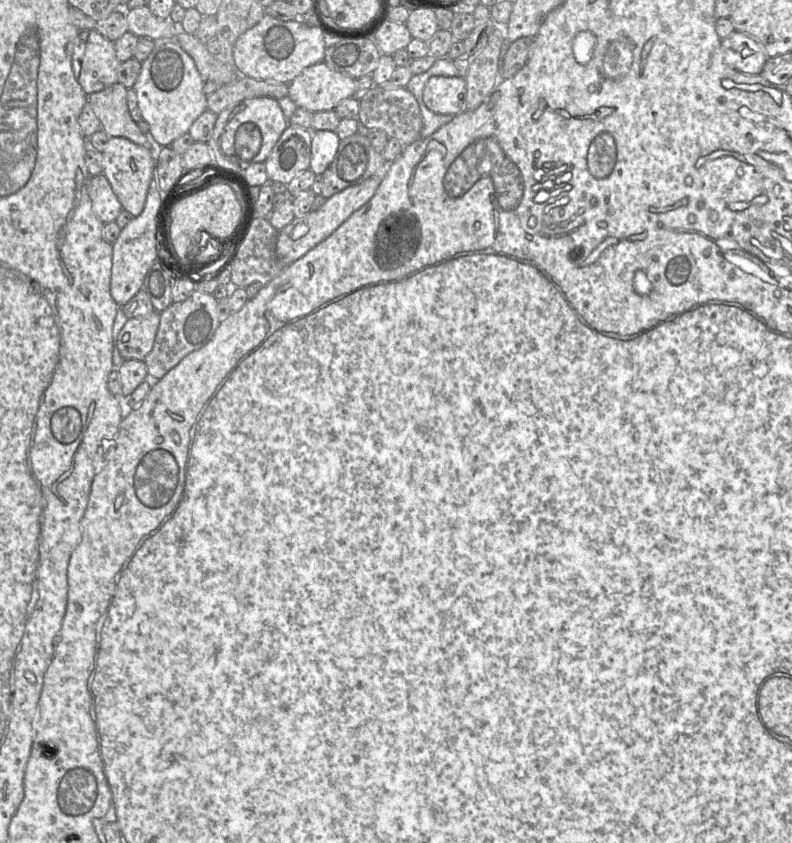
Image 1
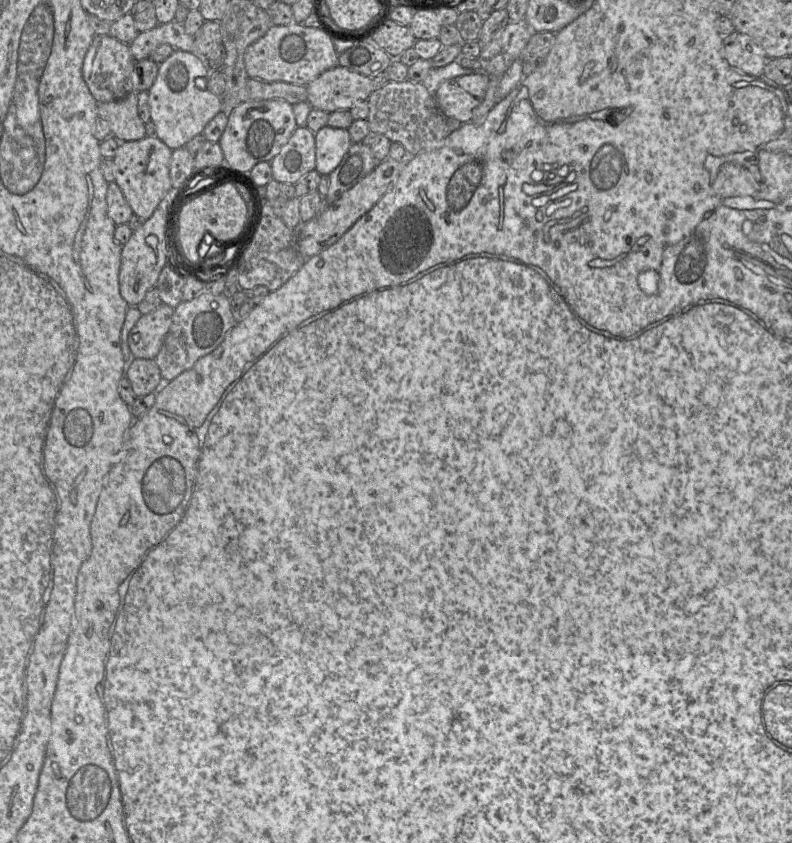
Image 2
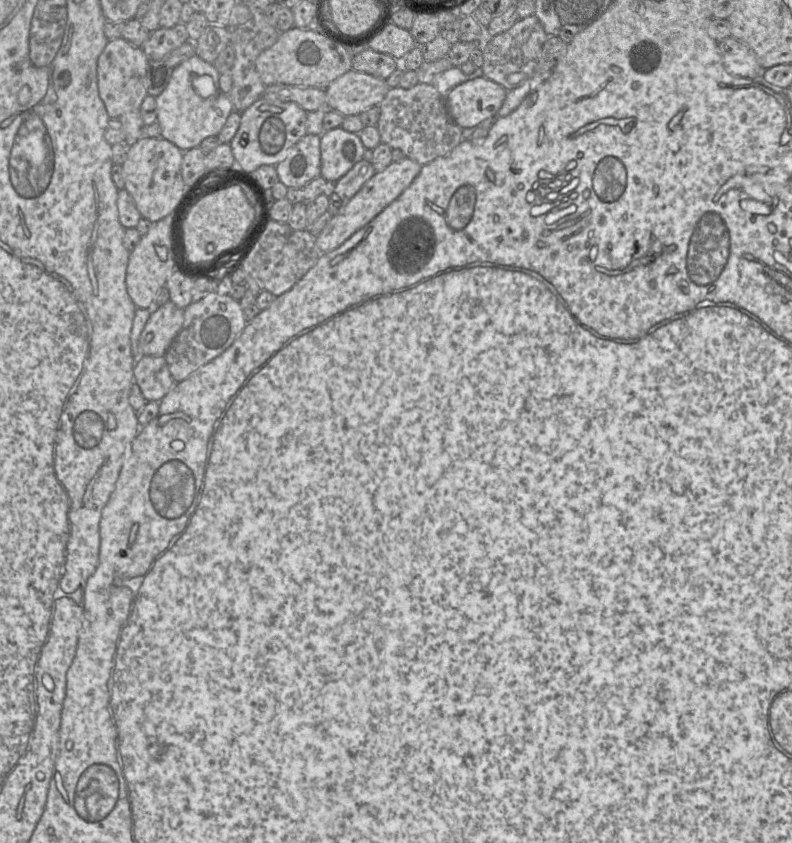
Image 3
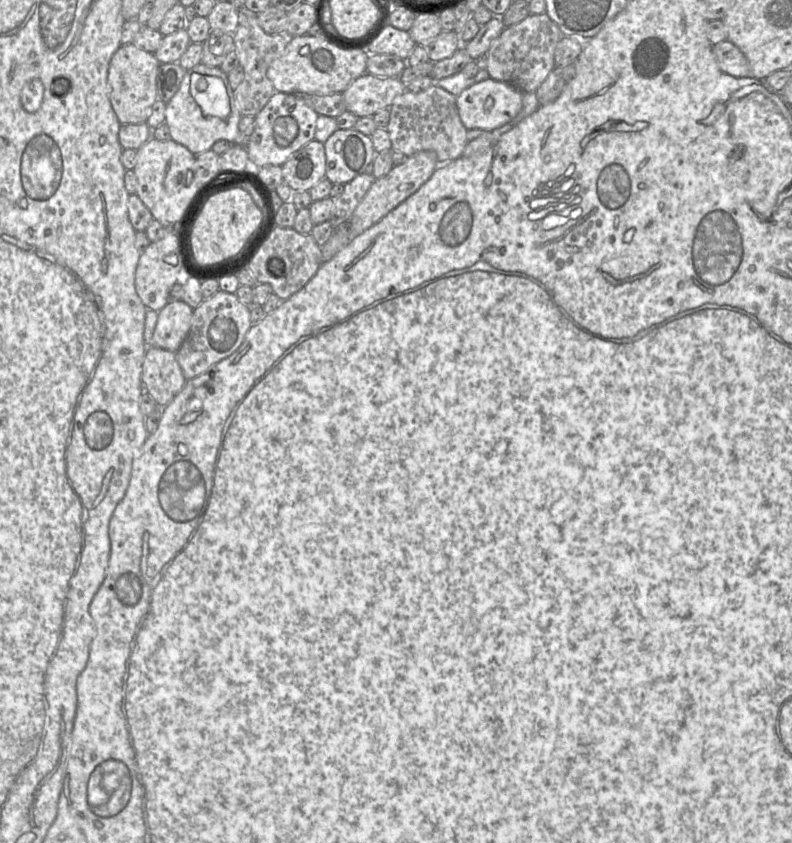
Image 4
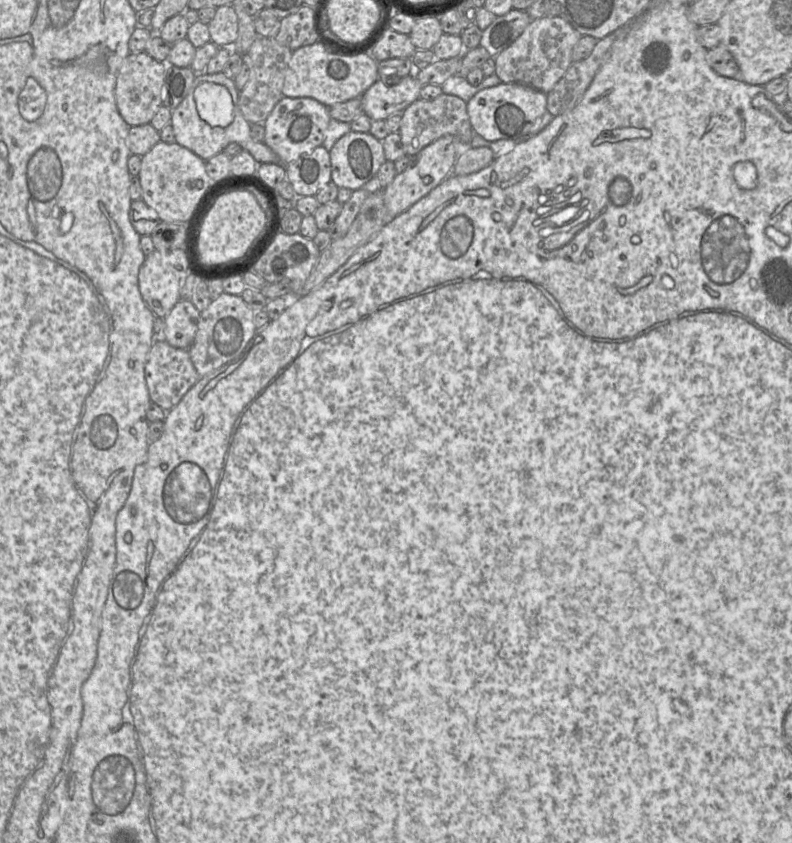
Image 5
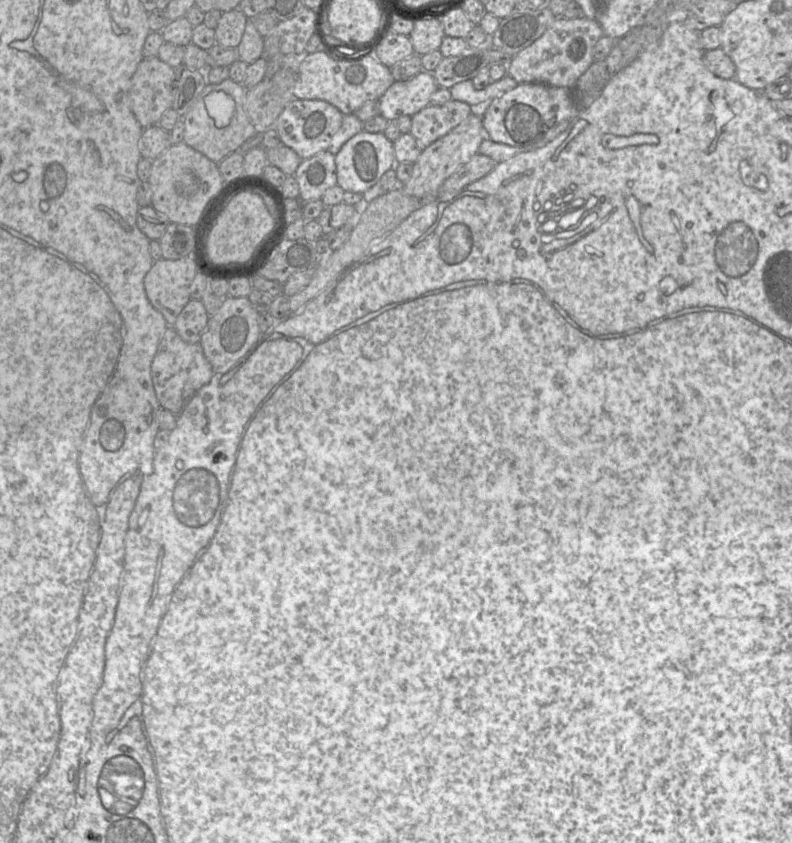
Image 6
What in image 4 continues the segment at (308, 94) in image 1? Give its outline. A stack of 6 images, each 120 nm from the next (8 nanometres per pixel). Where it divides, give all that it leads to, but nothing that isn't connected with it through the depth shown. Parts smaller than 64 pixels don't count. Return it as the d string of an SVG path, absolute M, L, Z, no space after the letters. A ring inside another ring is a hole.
M365 73L354 80L342 93L346 108L358 117L373 116L384 108L390 108L394 99L406 91L399 77L378 77Z

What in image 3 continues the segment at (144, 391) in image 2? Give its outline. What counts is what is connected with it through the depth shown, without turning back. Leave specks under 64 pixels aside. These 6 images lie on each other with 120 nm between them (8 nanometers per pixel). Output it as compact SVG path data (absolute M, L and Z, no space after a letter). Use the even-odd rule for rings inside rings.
M139 356L133 375L147 401L160 402L175 384L164 356Z

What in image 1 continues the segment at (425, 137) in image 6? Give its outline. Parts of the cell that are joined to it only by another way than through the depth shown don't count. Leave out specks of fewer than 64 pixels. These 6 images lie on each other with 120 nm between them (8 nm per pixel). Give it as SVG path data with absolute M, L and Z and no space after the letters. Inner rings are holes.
M374 86L357 96L360 103L357 119L361 125L361 130L382 130L389 138L396 138L404 146L408 146L422 137L423 119L420 106L407 88Z

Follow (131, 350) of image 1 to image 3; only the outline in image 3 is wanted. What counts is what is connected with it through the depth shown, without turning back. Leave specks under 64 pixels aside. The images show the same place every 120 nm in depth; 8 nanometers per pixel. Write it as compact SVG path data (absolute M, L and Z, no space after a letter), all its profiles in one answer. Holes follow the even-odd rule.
M170 300L150 316L139 337L139 353L148 356L164 356L184 323L184 310Z

